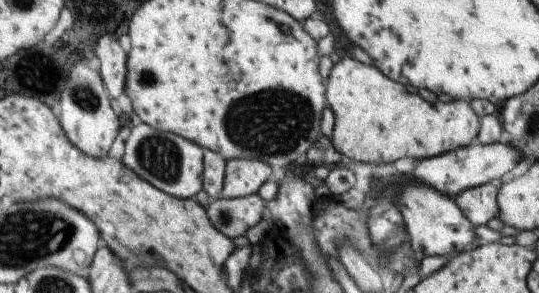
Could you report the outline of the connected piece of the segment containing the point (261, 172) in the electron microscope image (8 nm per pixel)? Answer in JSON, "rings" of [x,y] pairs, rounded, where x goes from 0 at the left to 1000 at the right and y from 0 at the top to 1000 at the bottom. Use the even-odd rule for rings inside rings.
{"rings":[[[434,543],[421,556],[412,672],[453,676],[484,655],[486,631],[516,601],[497,556],[481,546]]]}

